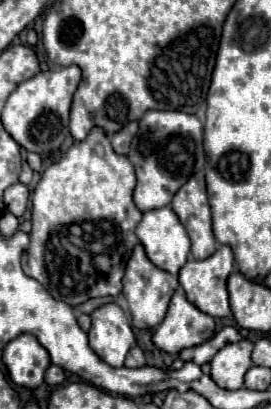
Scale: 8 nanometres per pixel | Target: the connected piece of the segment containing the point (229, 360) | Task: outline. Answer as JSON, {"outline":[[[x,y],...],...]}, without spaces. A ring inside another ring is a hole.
{"outline":[[[247,339],[225,345],[211,359],[211,379],[223,389],[231,389],[231,391],[241,389],[243,375],[253,365],[251,351],[253,351],[253,343]]]}

